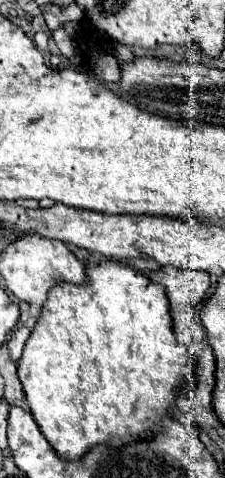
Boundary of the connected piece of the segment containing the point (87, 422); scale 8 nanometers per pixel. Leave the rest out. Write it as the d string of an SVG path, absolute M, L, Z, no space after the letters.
M112 261L88 265L86 273L88 285L84 287L58 285L52 289L18 363L18 379L34 421L58 457L68 461L82 459L96 445L122 449L150 439L162 429L164 417L178 419L174 415L176 393L197 384L188 351L172 329L164 287Z

